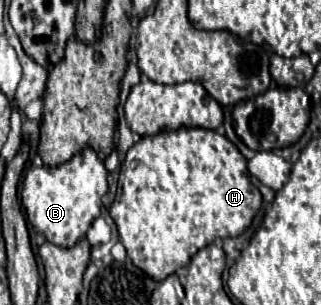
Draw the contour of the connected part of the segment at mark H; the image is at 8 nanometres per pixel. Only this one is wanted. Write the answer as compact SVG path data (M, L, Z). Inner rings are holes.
M197 127L169 133L163 131L142 137L135 143L127 151L121 165L119 193L109 213L119 229L119 239L135 267L151 275L155 281L163 281L179 267L187 267L191 257L205 245L213 243L215 237L239 237L251 225L260 207L261 193L249 181L247 159L225 135Z

